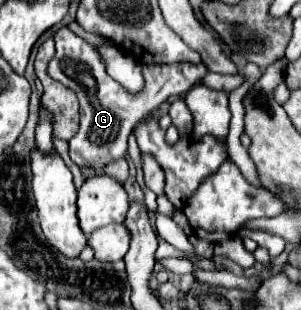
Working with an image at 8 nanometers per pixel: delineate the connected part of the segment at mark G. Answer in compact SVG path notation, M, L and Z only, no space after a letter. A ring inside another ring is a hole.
M58 28L54 32L56 40L56 56L48 66L48 74L76 92L80 100L80 130L68 142L70 144L70 160L78 168L90 168L96 176L104 174L104 166L116 158L126 154L126 140L132 134L134 126L146 118L154 108L158 108L170 96L186 94L206 72L204 64L160 64L160 66L144 66L144 88L136 94L124 90L112 76L106 72L102 56L98 50L70 32L68 28Z

